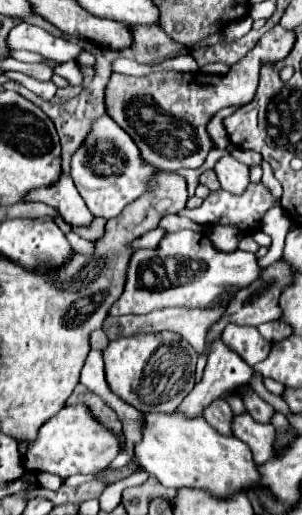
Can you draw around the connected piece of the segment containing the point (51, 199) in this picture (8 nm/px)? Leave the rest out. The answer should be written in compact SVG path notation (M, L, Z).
M63 174L63 178L51 188L43 188L37 190L35 194L31 194L31 198L27 198L31 202L45 202L49 206L59 208L63 220L71 226L89 226L93 222L93 214L85 208L83 198L79 196L73 180Z

